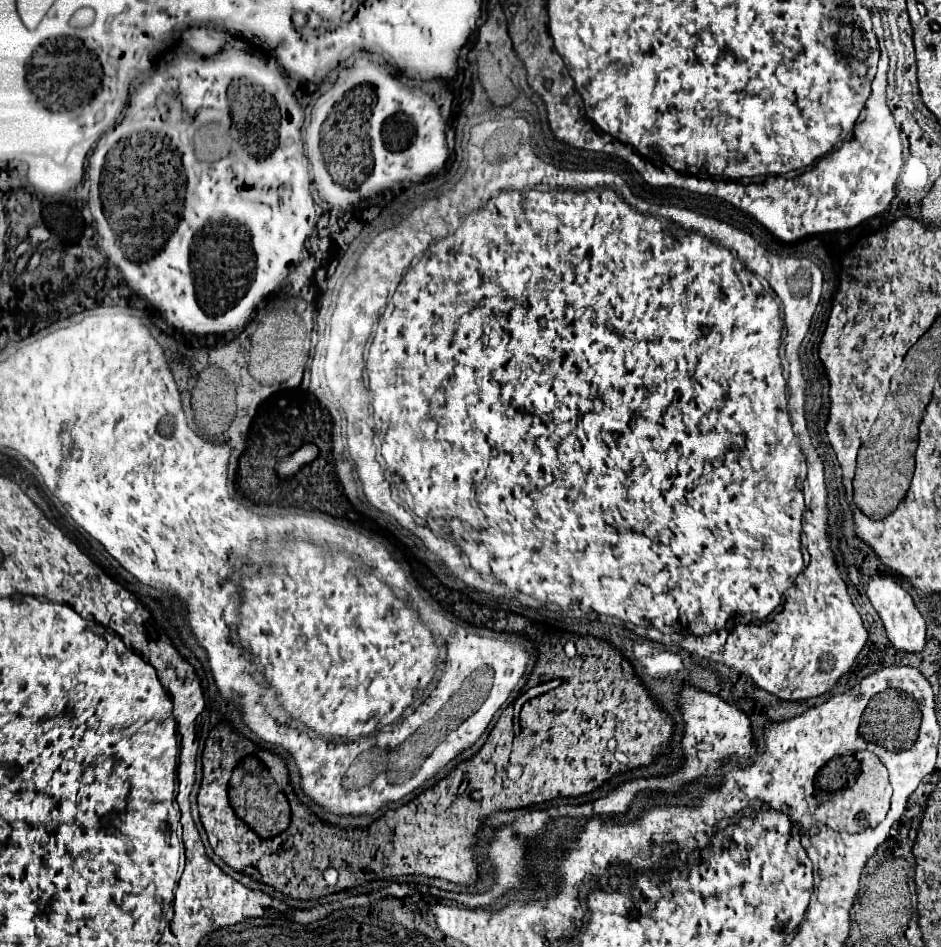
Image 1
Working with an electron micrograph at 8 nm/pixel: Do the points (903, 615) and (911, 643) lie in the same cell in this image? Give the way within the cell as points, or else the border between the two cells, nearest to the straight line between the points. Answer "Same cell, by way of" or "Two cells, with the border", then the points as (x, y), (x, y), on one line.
Same cell, by way of (904, 632)

